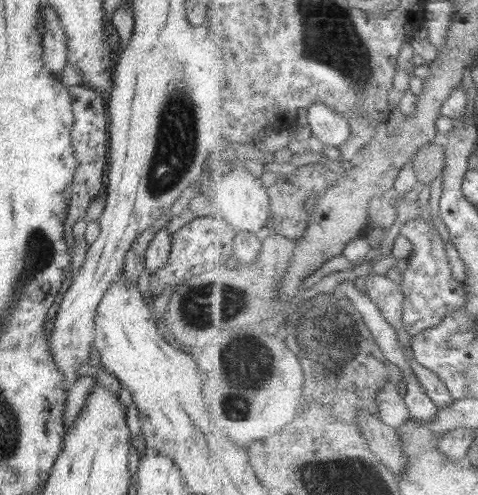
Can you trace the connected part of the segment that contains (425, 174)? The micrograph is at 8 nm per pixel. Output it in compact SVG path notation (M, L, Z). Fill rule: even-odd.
M430 143L423 146L415 157L414 168L418 174L418 178L423 184L432 184L436 178L442 177L447 168L447 146L436 143Z

